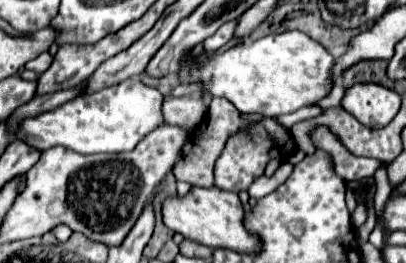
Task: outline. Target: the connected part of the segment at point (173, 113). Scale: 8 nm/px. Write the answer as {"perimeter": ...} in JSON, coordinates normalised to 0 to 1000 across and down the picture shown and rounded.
{"perimeter":[[[414,369],[399,407],[404,460],[424,475],[448,475],[458,490],[488,483],[512,430],[512,392],[502,369]]]}

